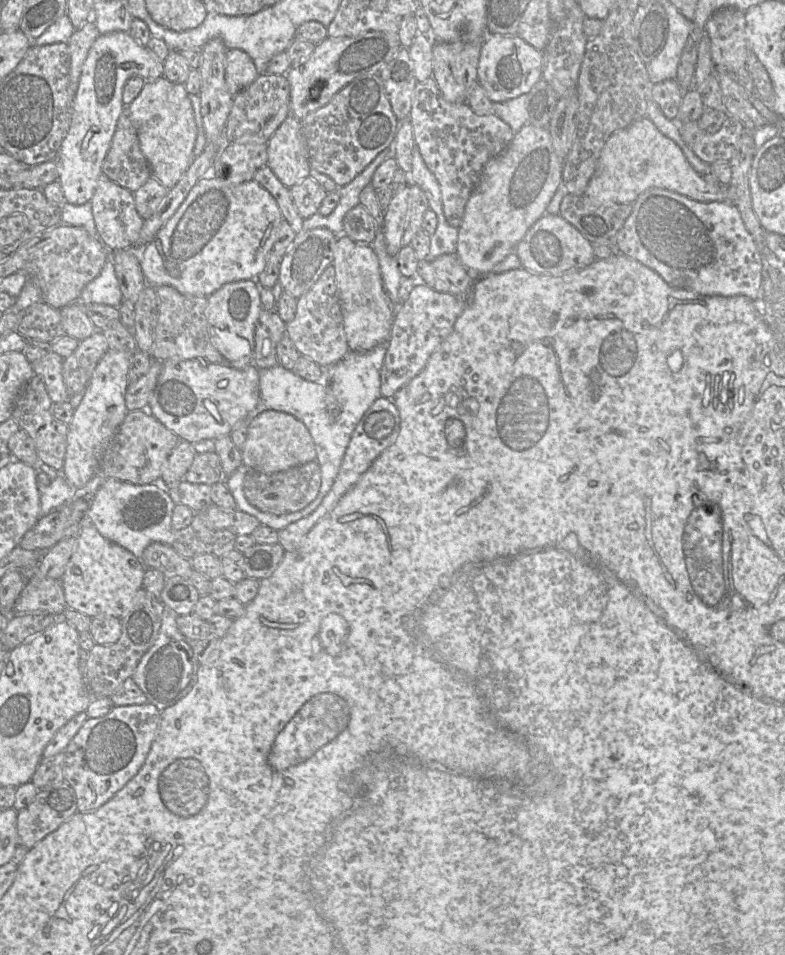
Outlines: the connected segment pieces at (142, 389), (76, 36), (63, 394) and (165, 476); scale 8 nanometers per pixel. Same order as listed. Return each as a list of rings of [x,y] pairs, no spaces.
[[[153,360],[149,371],[127,386],[125,404],[129,411],[147,410],[149,398],[157,384],[163,364],[160,360]]]
[[[88,21],[76,30],[68,41],[70,53],[69,97],[73,102],[77,92],[82,66],[86,60],[89,49],[100,35],[96,25]]]
[[[51,352],[39,360],[31,362],[34,374],[40,376],[53,403],[66,402],[70,395],[63,381],[63,358]]]
[[[179,441],[162,468],[161,479],[167,488],[172,488],[184,480],[196,454],[192,444]]]

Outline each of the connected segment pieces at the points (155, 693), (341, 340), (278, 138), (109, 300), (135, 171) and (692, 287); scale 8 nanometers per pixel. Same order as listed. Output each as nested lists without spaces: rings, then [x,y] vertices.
[[[164,606],[162,624],[153,646],[142,656],[133,680],[146,695],[148,702],[160,710],[173,706],[192,688],[199,668],[199,660],[194,651],[194,641],[185,637],[176,624],[177,614]]]
[[[329,265],[316,283],[297,299],[295,317],[286,324],[286,335],[300,355],[313,360],[324,371],[343,359],[350,351],[344,332],[333,265]]]
[[[289,114],[267,142],[267,165],[287,188],[309,176],[311,167],[299,119]]]
[[[107,259],[100,274],[83,288],[78,301],[112,307],[119,307],[123,303],[124,298],[111,259]]]
[[[127,106],[122,110],[110,148],[101,167],[102,175],[134,193],[151,177]]]
[[[650,188],[644,191],[632,203],[632,212],[624,226],[617,234],[616,247],[620,253],[637,260],[658,273],[662,279],[672,287],[685,289],[704,296],[745,296],[756,300],[760,294],[762,284],[762,259],[756,244],[746,229],[738,208],[731,202],[699,202],[674,191],[662,188]]]

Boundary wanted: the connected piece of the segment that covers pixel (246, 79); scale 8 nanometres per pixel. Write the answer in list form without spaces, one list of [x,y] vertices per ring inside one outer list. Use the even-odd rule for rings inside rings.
[[[226,51],[225,80],[233,96],[248,87],[258,76],[259,72],[252,58],[245,51]]]

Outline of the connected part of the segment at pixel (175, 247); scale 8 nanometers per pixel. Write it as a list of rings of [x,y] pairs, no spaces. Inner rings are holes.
[[[217,177],[201,178],[155,238],[139,252],[139,264],[146,283],[154,288],[171,286],[183,295],[207,298],[227,283],[257,277],[277,239],[282,219],[274,197],[256,181],[233,185]]]

